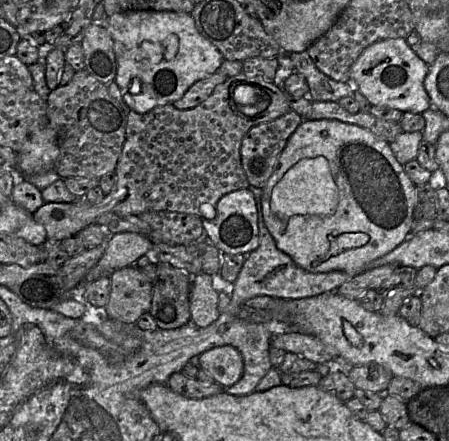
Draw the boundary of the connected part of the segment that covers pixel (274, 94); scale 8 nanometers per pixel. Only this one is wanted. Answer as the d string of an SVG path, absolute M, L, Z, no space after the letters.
M243 71L217 85L205 101L192 109L180 110L173 104L166 104L147 113L130 110L127 113L125 141L114 171L117 180L112 191L98 204L90 204L85 198L78 198L72 203L45 202L32 214L33 218L44 226L47 239L59 241L75 236L105 213L140 215L146 211L168 210L198 215L203 219L214 211L222 196L250 186L240 155L245 134L253 126L272 121L290 110L287 93L281 86L262 77L249 77Z

